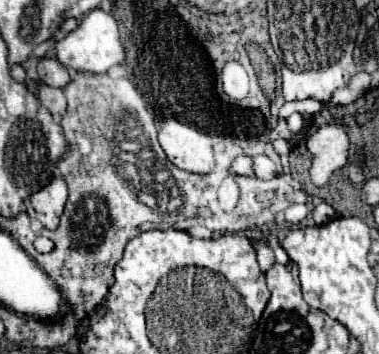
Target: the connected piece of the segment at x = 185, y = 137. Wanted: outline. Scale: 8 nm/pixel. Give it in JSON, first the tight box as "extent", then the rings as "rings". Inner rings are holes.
{"extent":[159,116,213,174],"rings":[[[159,116],[159,144],[167,158],[181,170],[207,174],[213,170],[211,138],[171,116]]]}

